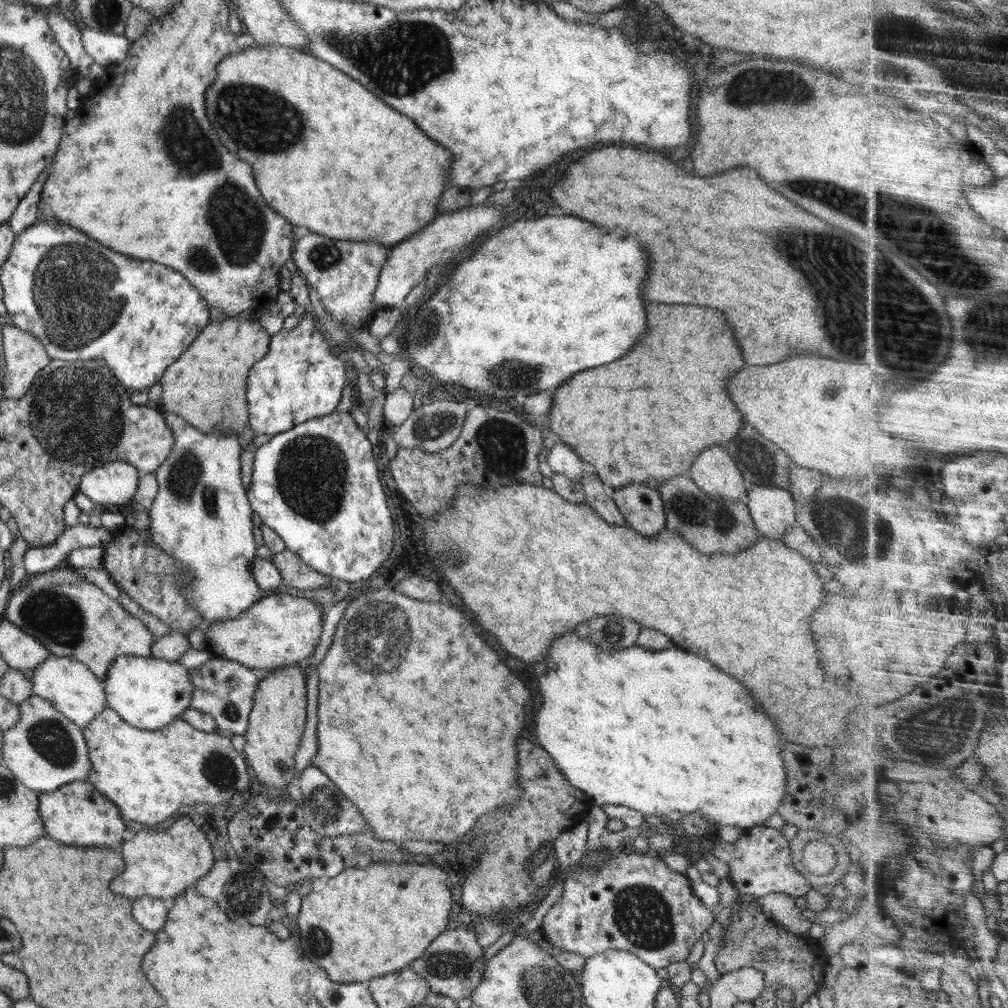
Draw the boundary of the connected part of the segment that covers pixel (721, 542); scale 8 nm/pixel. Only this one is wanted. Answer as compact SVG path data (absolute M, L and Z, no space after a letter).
M676 475L663 480L657 491L663 500L666 529L679 533L692 547L703 554L738 554L744 552L761 538L753 524L745 502L713 499L702 492L687 475Z

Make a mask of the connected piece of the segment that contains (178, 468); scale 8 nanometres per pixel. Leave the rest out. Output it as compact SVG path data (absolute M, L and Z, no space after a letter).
M168 412L163 417L172 431L175 443L155 472L158 490L148 512L151 520L146 528L148 546L158 547L162 554L176 560L176 564L181 567L180 594L203 618L210 622L234 618L263 598L262 590L258 588L251 571L252 562L256 560L256 543L253 536L253 510L240 479L243 446L234 431L212 429L205 433L177 414Z

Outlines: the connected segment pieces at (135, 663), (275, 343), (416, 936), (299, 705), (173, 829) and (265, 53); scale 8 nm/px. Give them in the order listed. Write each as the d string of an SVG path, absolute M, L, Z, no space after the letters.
M120 656L110 664L105 679L107 706L115 710L128 724L144 730L158 730L180 719L192 700L193 684L186 666L179 662Z
M308 308L301 316L302 320L289 331L282 329L271 335L268 352L262 360L255 362L248 371L247 401L249 427L255 434L278 434L302 424L306 420L326 416L334 412L342 398L344 382L349 377L349 368L346 359L335 353L330 341L324 339L322 332L315 328L314 317L311 317Z
M370 864L370 866L348 867L345 868L339 875L333 876L330 882L320 890L308 893L301 900L301 909L297 916L298 928L300 929L300 944L303 949L303 958L312 960L316 966L324 968L328 972L328 978L332 982L339 983L363 983L376 977L390 974L391 972L399 971L404 966L408 966L413 960L424 954L429 944L447 928L448 918L450 918L450 910L455 908L452 906L452 894L446 888L446 872L440 866L434 864L408 864L408 866L390 866L390 864Z
M298 665L272 669L263 676L255 690L248 728L243 734L246 739L243 752L250 772L265 788L278 788L282 796L287 796L284 789L297 778L295 754L306 724L306 681Z
M184 816L162 832L138 831L133 839L123 842L122 858L126 868L112 880L112 892L126 898L174 898L188 887L194 887L201 876L207 875L217 857L204 831Z
M257 44L252 48L246 48L246 50L239 49L238 52L224 58L216 66L216 73L218 73L216 82L212 82L212 88L208 88L206 91L208 121L218 130L218 138L222 140L222 144L252 166L258 190L262 192L262 198L266 200L268 206L272 206L278 214L282 214L290 224L306 226L310 232L329 239L372 241L380 243L383 248L390 250L399 242L415 235L415 232L421 231L425 224L431 223L436 215L442 213L442 210L437 213L436 207L442 193L450 187L449 168L453 161L452 153L447 148L440 146L440 143L428 138L410 117L400 115L400 112L388 107L381 98L376 98L376 95L372 94L363 84L353 80L344 72L298 49L276 44L270 46Z

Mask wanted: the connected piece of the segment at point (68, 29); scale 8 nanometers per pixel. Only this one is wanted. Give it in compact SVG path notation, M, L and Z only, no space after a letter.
M60 11L50 12L47 15L47 23L52 29L56 43L68 56L76 75L88 76L89 68L94 60L86 53L84 45L82 45L81 26Z

